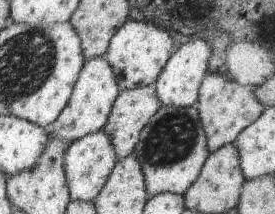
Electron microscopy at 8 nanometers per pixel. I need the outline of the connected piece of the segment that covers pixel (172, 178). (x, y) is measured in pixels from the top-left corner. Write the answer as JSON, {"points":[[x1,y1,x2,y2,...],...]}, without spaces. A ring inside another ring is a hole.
{"points":[[162,105,141,133,134,153,143,163,150,198,166,192,183,195,202,172,204,161,210,153,198,111,195,107,176,108]]}

